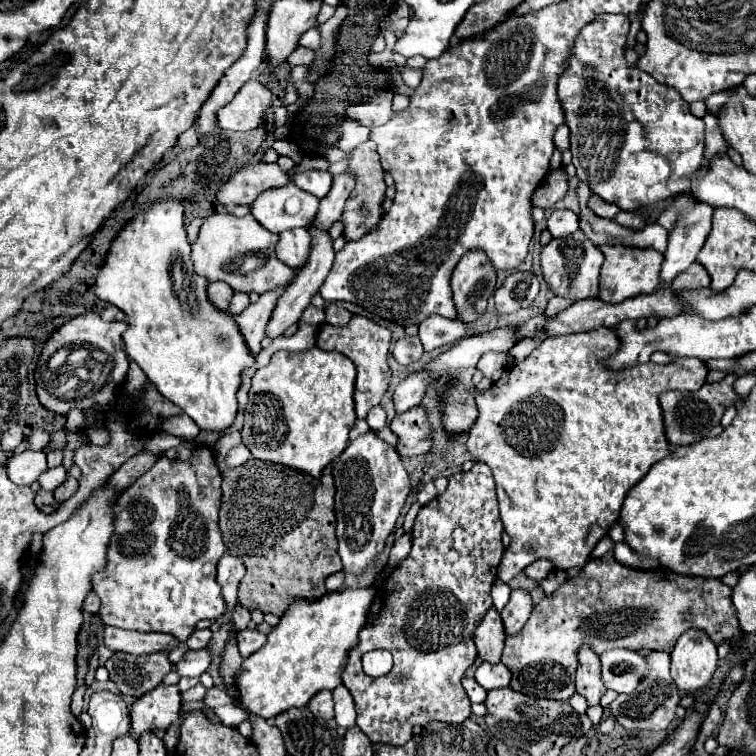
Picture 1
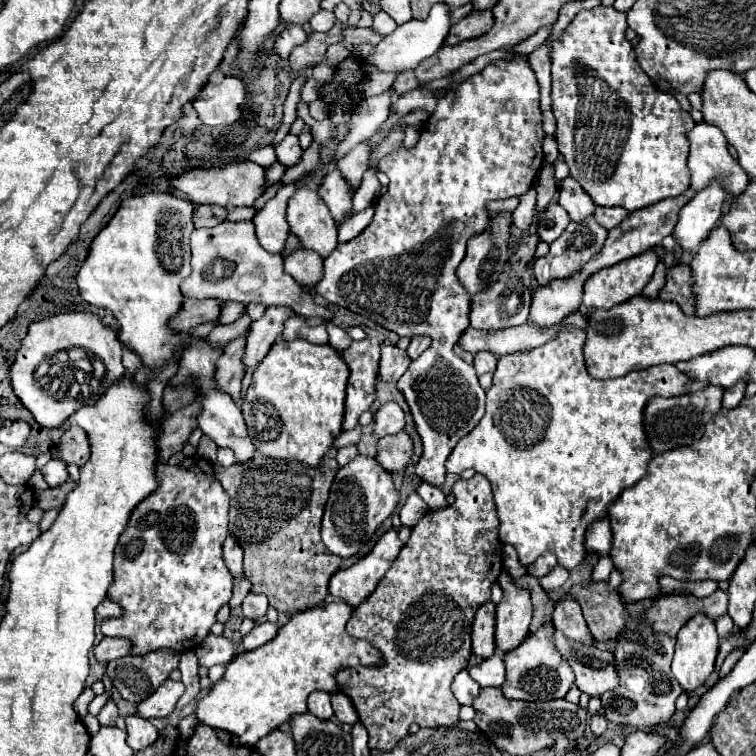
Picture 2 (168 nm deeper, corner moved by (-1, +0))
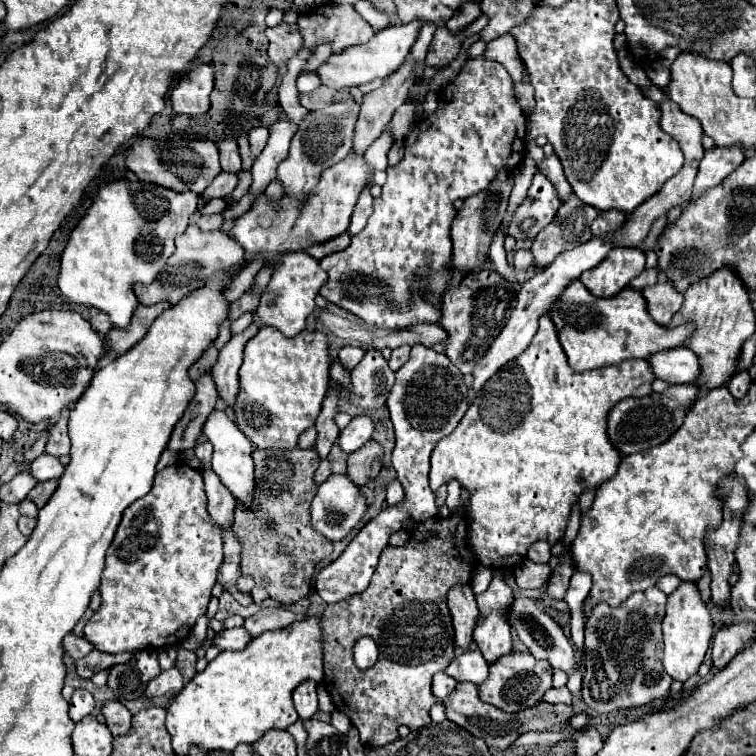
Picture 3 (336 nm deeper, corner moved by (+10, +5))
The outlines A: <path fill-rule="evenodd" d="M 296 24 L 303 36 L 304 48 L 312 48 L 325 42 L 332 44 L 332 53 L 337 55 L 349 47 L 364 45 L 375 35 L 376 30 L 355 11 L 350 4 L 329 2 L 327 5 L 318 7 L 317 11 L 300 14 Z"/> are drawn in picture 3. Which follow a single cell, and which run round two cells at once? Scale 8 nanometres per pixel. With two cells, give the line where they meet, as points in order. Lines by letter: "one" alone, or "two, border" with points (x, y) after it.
A: one

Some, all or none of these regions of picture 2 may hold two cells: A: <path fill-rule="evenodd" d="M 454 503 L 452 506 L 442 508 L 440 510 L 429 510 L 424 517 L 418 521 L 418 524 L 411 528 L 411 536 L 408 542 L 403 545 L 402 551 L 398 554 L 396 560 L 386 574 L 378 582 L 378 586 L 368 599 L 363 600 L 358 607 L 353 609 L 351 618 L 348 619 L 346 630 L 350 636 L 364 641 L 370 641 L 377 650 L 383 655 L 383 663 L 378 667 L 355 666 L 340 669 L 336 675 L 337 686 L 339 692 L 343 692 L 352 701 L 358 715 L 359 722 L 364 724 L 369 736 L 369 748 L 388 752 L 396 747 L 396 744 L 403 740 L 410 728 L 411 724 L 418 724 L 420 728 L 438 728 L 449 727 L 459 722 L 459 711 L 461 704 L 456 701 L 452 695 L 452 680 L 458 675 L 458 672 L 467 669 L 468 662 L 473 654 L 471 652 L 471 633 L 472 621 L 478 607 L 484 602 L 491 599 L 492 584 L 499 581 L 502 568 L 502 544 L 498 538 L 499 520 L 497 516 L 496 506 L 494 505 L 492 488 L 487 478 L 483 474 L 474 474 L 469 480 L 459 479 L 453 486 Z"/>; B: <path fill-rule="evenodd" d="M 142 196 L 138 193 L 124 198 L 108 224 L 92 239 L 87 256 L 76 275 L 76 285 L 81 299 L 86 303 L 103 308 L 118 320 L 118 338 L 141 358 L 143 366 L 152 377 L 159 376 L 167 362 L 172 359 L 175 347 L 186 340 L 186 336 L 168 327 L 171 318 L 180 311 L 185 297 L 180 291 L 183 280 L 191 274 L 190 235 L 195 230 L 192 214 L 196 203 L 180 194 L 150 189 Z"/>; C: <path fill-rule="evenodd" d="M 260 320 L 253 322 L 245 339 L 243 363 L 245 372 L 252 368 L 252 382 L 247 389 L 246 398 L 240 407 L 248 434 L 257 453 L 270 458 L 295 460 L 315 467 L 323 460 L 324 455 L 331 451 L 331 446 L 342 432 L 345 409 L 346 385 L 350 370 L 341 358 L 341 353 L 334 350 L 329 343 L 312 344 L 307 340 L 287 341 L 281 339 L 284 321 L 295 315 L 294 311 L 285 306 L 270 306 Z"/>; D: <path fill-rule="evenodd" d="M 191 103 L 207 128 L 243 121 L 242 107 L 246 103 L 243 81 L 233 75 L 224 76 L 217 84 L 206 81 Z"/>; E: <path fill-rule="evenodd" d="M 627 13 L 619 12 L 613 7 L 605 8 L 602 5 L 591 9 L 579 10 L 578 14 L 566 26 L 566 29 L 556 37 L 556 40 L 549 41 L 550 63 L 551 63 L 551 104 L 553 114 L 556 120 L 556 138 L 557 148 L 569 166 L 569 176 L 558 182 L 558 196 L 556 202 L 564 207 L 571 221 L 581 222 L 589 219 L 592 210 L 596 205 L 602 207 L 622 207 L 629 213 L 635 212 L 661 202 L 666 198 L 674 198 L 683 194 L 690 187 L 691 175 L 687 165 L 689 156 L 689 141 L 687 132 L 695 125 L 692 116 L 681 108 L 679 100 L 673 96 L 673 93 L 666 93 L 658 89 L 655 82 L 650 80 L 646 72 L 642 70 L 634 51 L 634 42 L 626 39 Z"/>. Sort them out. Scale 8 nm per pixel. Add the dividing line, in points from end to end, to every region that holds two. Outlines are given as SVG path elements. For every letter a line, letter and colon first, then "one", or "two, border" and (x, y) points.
A: one
B: one
C: two, border (279, 337), (269, 347), (269, 350), (256, 367)
D: one
E: two, border (569, 176), (585, 191), (595, 205)

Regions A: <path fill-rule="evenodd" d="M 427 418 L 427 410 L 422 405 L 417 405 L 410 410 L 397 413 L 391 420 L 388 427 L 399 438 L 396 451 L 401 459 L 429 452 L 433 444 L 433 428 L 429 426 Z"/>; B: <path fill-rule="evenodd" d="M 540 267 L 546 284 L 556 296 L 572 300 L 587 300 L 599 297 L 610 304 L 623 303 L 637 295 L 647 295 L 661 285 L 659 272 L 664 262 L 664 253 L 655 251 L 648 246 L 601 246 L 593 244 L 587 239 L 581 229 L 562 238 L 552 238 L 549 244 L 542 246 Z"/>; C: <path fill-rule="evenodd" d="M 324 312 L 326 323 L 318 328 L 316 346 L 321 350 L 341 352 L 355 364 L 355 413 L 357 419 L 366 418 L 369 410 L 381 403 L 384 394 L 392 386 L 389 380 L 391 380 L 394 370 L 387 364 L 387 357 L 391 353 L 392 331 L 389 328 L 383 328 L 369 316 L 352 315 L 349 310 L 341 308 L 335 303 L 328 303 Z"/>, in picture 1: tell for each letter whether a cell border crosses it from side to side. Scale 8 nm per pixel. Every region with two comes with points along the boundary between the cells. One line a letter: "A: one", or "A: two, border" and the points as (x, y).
A: one
B: two, border (600, 247), (603, 261), (599, 271), (598, 296)
C: two, border (351, 314), (346, 323), (340, 325), (326, 323)

